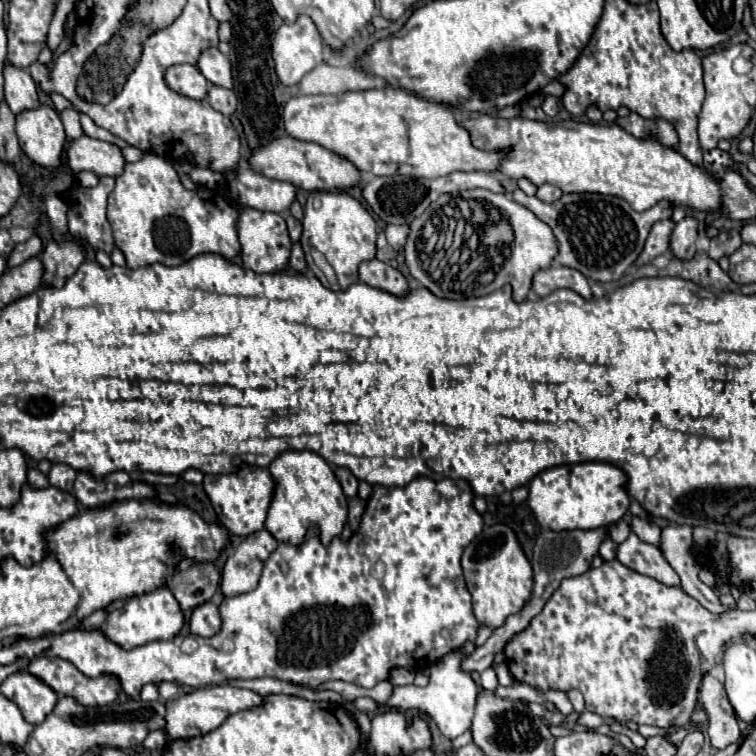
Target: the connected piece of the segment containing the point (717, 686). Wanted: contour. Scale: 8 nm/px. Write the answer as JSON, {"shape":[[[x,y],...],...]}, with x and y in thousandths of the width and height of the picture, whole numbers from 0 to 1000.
{"shape":[[[940,892],[933,894],[925,915],[925,926],[933,934],[933,942],[938,947],[935,971],[940,976],[940,984],[951,992],[962,989],[964,984],[975,981],[980,974],[975,947],[970,942],[970,934],[964,931],[964,923],[959,921],[956,905],[943,897]]]}

